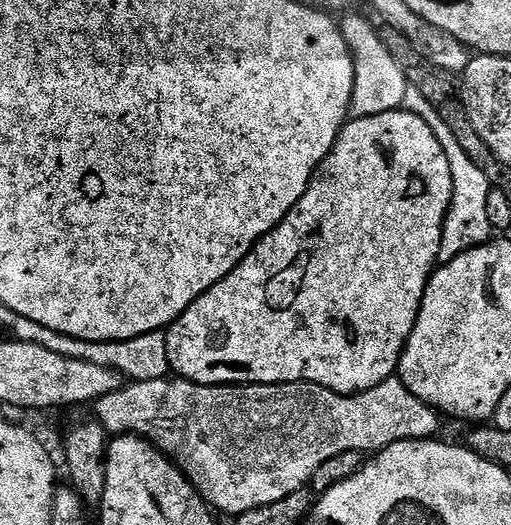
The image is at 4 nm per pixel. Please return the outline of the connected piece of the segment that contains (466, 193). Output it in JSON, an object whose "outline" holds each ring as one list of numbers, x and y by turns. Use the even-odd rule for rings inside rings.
{"outline":[[409,95,404,102,404,108,408,112,419,115,431,131,435,131,435,139,439,139,439,147,443,147,443,155,447,155,447,163,451,163,451,183,453,184,453,194,449,209,445,213,445,225,441,229,441,247,437,256,438,264,445,264,457,258,459,254,474,249,477,245,486,244,494,232,491,227,491,219,487,219,487,195,490,191,489,180,471,159,467,159,467,154,463,152,463,147,459,147,451,127,439,119,439,111,427,103,427,99,416,95]]}

